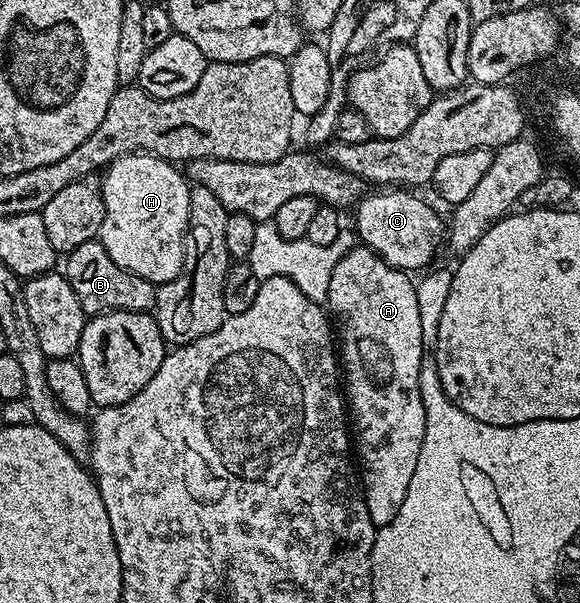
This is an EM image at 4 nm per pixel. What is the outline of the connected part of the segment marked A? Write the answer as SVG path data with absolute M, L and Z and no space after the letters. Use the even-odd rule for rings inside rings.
M357 245L334 266L326 300L327 310L338 328L342 379L346 384L346 403L354 428L354 451L359 459L358 475L362 480L370 521L377 529L390 525L398 509L402 509L406 489L410 489L410 477L414 477L414 469L418 466L418 453L422 453L422 437L426 433L426 409L420 396L420 366L426 354L426 344L422 337L422 317L418 313L416 283L408 279L411 278L405 272L392 267L369 247Z

